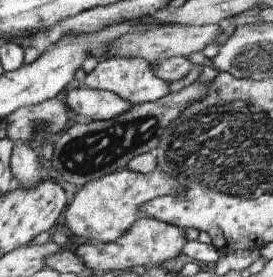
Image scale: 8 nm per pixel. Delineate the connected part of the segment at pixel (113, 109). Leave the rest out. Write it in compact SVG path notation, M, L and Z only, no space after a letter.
M83 86L70 89L66 93L65 103L73 116L82 115L92 120L114 119L132 109L132 103L116 93Z

